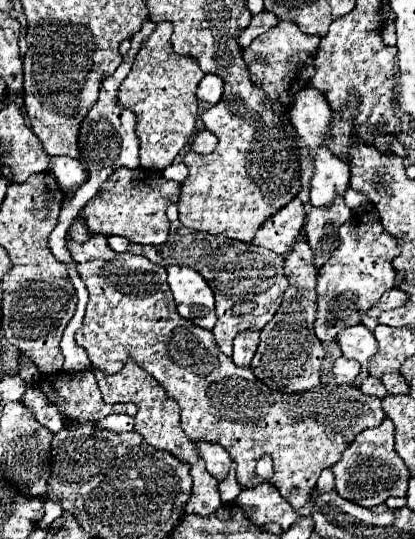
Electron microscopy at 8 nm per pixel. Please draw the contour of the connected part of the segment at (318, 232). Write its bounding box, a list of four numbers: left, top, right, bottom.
[305,195,353,269]

